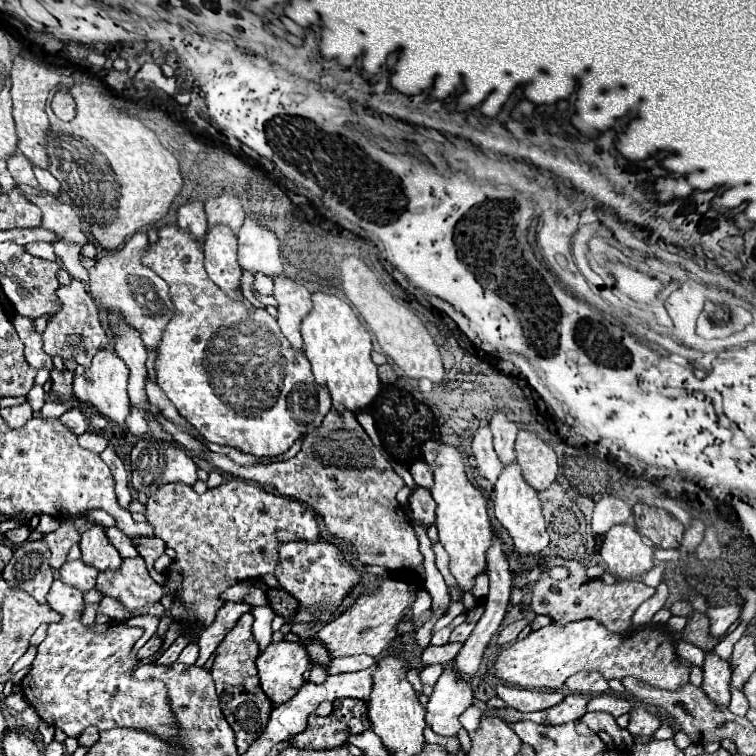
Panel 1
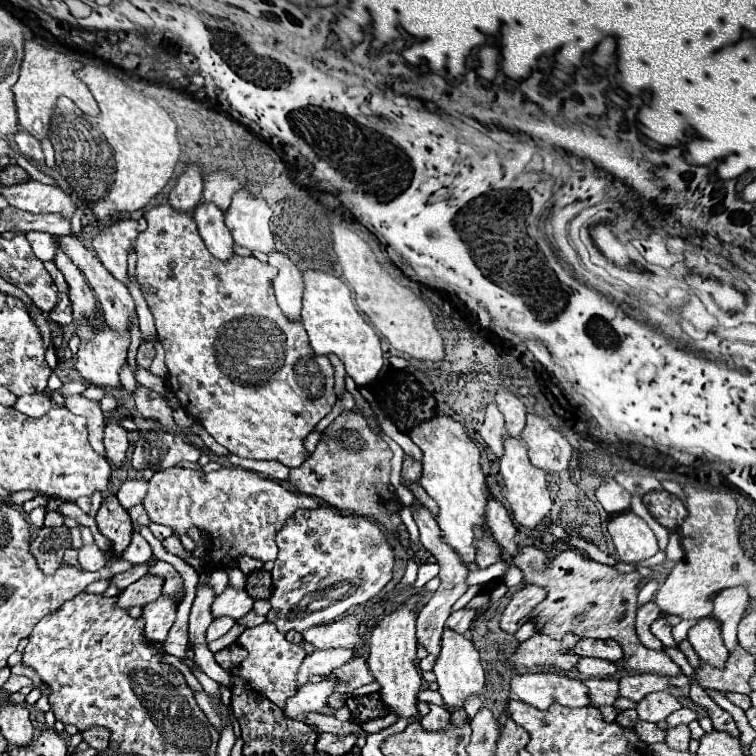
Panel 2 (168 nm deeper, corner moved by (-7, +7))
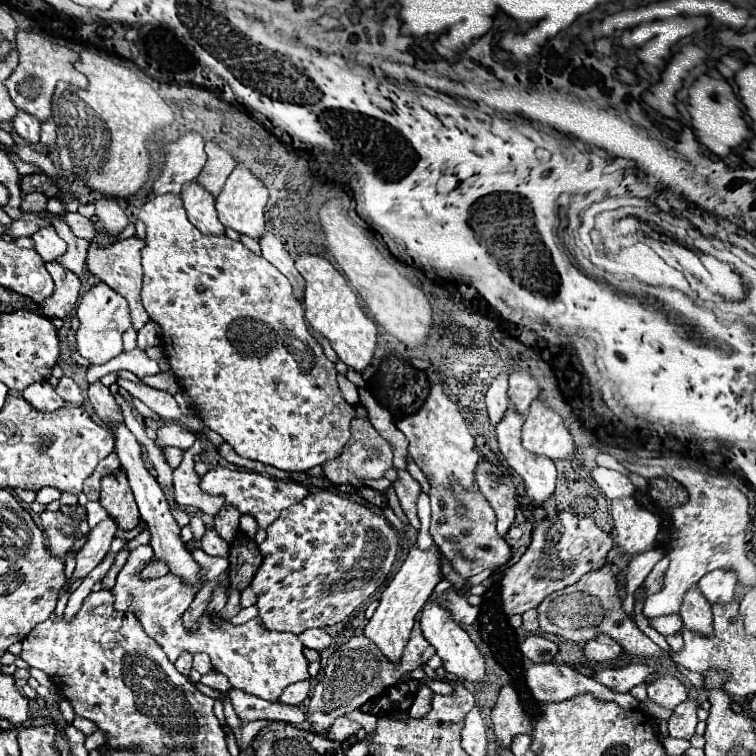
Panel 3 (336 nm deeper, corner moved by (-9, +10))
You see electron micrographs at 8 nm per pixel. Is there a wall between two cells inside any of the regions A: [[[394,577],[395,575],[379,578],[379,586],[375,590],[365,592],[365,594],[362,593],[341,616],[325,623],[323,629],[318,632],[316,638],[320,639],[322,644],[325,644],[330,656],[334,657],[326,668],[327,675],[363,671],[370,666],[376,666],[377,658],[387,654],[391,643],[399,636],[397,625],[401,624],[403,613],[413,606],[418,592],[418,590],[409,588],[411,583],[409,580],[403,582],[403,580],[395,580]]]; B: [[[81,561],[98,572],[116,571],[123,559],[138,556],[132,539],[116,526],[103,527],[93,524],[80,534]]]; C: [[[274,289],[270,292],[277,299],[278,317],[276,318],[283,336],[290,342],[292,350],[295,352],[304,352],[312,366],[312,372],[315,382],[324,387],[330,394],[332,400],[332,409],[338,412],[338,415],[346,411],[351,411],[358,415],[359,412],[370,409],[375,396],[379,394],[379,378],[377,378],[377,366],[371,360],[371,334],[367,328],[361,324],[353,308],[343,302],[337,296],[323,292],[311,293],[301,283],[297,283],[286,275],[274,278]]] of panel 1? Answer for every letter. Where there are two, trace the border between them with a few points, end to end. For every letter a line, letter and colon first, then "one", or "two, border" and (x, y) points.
A: two, border (376, 658), (366, 653), (361, 653), (337, 656), (334, 659)
B: two, border (104, 527), (105, 537), (123, 558)
C: two, border (312, 293), (312, 308), (300, 324), (300, 336), (304, 351)

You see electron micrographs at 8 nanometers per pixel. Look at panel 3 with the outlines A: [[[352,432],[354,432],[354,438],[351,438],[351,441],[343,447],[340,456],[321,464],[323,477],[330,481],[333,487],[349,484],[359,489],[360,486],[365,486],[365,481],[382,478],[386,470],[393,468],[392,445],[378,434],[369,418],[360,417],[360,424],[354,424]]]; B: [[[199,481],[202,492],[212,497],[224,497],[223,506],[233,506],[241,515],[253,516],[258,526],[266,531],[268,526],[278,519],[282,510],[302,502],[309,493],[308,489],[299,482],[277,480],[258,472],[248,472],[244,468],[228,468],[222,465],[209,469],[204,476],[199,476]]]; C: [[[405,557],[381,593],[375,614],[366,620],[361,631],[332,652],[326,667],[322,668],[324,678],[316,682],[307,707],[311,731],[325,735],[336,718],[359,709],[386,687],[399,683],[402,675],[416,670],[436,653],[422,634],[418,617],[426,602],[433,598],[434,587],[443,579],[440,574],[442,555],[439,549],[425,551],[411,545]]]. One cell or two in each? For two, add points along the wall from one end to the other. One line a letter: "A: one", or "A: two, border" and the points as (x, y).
A: one
B: one
C: two, border (417, 620), (410, 630), (410, 635), (403, 648), (401, 658), (395, 666), (360, 631)

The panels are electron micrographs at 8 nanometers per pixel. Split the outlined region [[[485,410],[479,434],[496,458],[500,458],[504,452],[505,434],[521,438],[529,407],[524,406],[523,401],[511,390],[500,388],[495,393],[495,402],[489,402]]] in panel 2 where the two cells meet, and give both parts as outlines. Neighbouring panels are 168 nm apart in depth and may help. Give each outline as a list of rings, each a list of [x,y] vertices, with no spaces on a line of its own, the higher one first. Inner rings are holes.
[[[500,388],[495,393],[495,402],[505,420],[505,434],[521,438],[527,421],[529,407],[516,397],[515,393],[506,388]]]
[[[489,402],[485,408],[484,423],[479,429],[482,440],[494,452],[496,458],[504,452],[505,420],[496,402]]]

